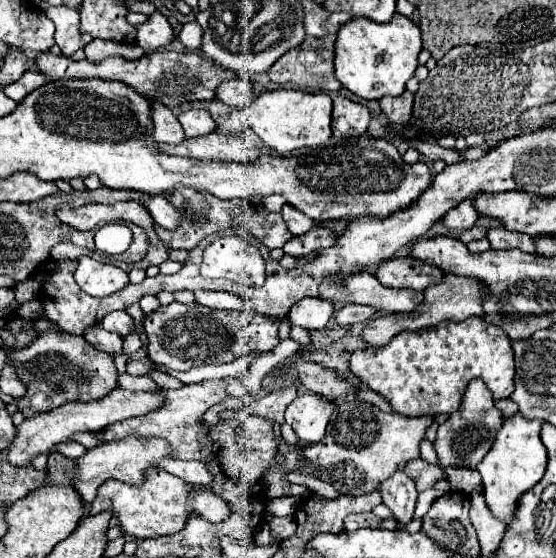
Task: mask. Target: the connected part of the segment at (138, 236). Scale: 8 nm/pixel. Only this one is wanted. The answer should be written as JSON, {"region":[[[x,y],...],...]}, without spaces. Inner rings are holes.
{"region":[[[130,223],[130,228],[133,232],[133,241],[129,249],[125,253],[121,254],[121,260],[126,263],[133,263],[143,259],[147,253],[147,249],[149,246],[149,241],[147,239],[146,233],[143,229],[141,229],[141,227]],[[128,252],[129,259],[127,259]]]}

